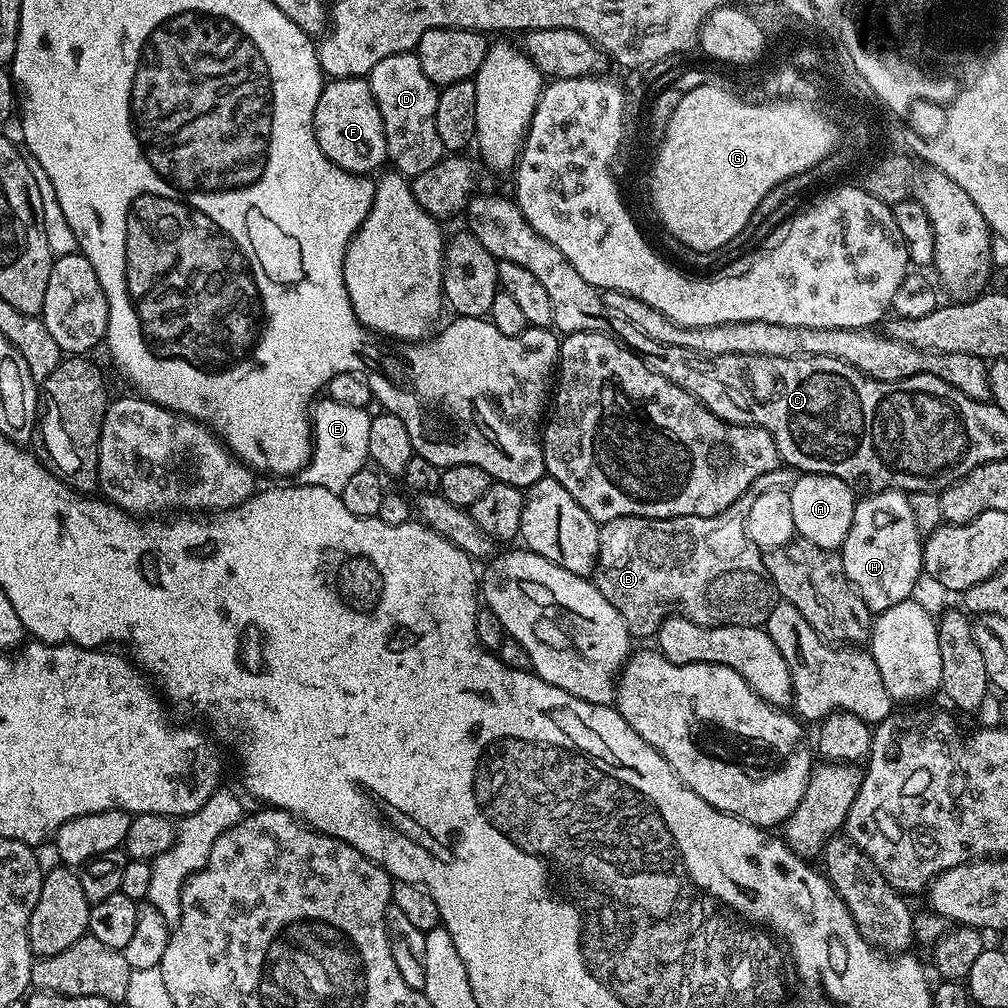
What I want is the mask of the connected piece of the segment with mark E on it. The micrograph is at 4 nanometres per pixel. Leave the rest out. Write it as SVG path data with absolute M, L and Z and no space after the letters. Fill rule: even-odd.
M327 398L315 401L311 409L312 417L312 456L308 465L298 474L301 484L322 486L326 490L339 493L350 482L350 477L358 474L369 463L370 422L372 416L366 408L345 406Z

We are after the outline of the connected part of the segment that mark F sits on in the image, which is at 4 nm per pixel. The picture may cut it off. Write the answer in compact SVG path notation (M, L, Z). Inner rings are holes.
M365 77L331 79L325 83L318 106L314 106L314 134L322 154L326 154L334 166L355 176L379 173L388 160L382 114Z

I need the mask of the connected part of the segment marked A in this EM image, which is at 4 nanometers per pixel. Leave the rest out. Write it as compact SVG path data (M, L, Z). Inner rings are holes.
M821 472L797 475L790 485L790 506L794 513L796 536L814 542L814 546L840 549L846 534L850 534L857 499L852 485L842 478Z

